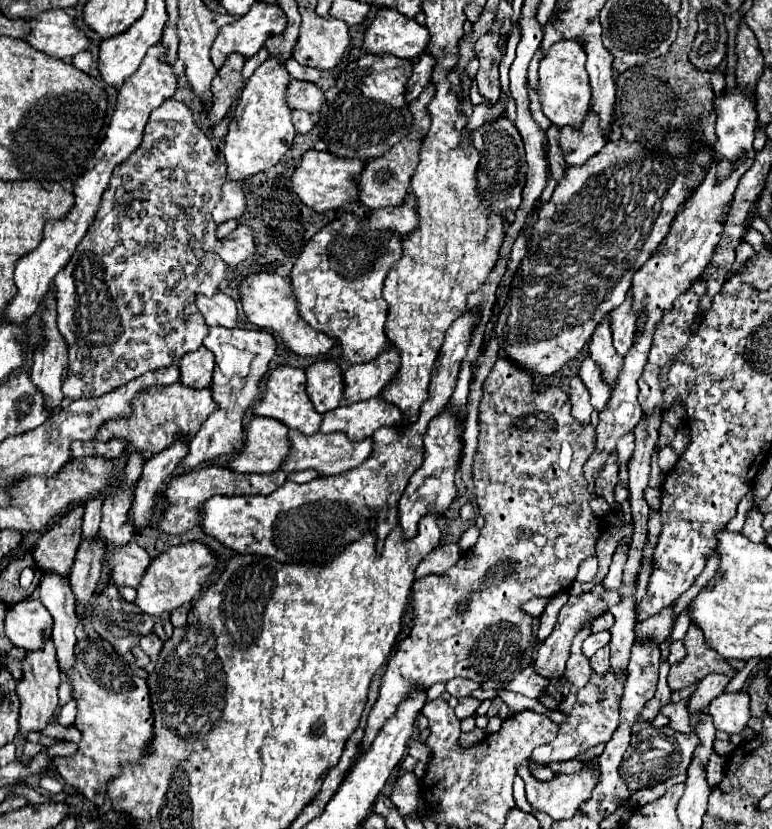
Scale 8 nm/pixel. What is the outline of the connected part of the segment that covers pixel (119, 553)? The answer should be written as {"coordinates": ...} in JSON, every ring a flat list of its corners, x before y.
{"coordinates":[[130,540,130,544,124,544,124,548,108,548,108,568,112,568,110,580,116,586,136,588,150,560,152,558,148,556,148,552,134,540]]}

